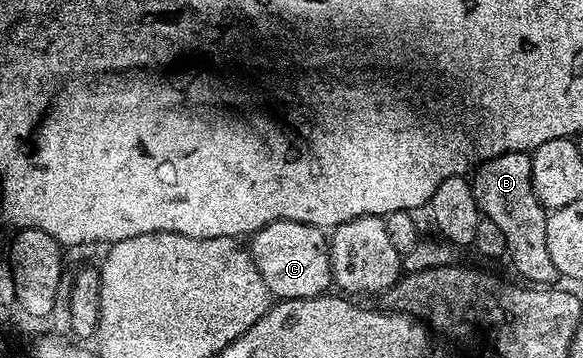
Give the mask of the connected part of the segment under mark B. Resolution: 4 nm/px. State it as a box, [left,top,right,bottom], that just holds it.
[472,151,559,285]

